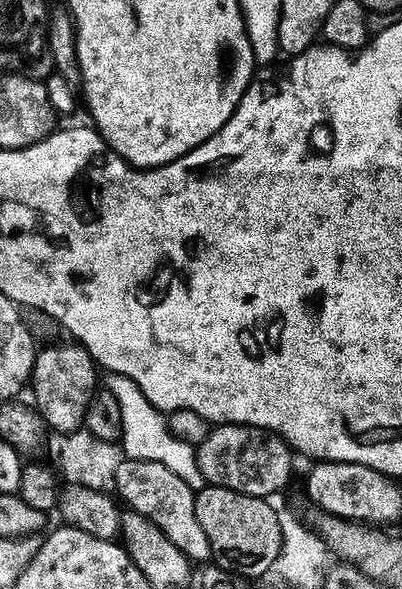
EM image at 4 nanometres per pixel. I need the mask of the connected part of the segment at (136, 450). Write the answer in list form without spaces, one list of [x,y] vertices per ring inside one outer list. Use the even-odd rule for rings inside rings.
[[[108,373],[105,382],[106,389],[117,396],[117,404],[121,404],[121,428],[123,437],[121,447],[128,459],[137,461],[156,461],[163,464],[169,471],[175,472],[193,491],[199,490],[205,484],[201,468],[197,462],[196,447],[190,446],[167,428],[167,414],[159,410],[149,400],[145,400],[145,392],[129,376]]]

